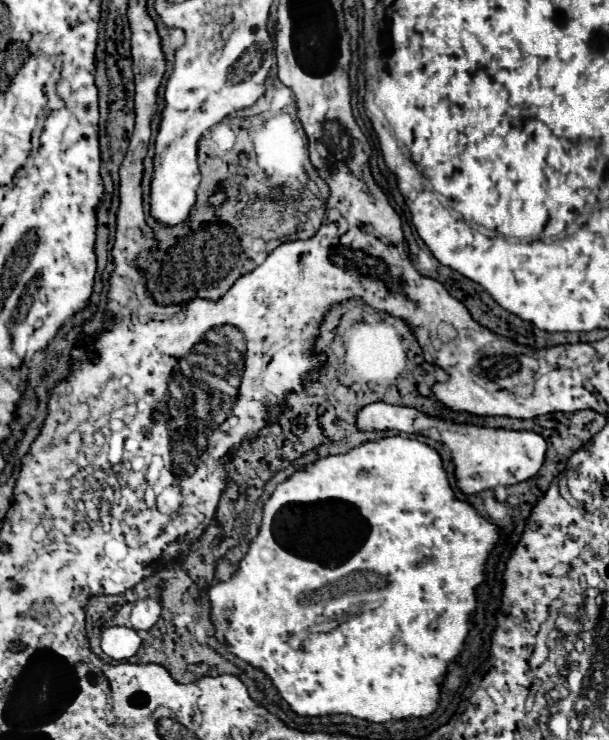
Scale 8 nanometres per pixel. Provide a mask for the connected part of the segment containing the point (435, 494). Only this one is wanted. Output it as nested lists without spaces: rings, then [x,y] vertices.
[[[398,434],[364,442],[344,454],[318,458],[316,462],[296,470],[276,486],[276,490],[264,502],[262,524],[258,528],[258,534],[250,540],[248,550],[238,564],[238,570],[230,580],[216,582],[208,588],[210,618],[216,628],[216,638],[222,644],[228,644],[234,656],[248,662],[252,668],[262,670],[298,716],[312,718],[348,714],[374,724],[390,720],[428,718],[440,704],[440,690],[446,680],[448,664],[464,650],[468,632],[474,626],[472,616],[478,604],[476,588],[486,580],[486,558],[498,540],[500,528],[488,518],[480,516],[474,506],[454,496],[454,490],[442,466],[442,456],[434,448],[416,438],[402,438]]]

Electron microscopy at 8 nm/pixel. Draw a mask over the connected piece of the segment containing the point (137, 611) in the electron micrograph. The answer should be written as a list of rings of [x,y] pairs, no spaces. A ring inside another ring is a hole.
[[[154,594],[154,596],[148,596],[144,600],[138,600],[132,608],[132,614],[130,614],[130,622],[132,622],[132,628],[136,632],[142,632],[142,630],[150,630],[158,621],[162,611],[162,602],[160,602],[160,594]]]

